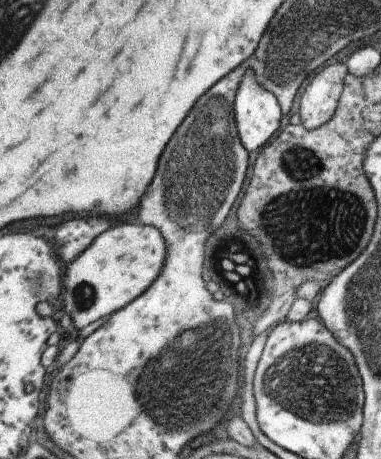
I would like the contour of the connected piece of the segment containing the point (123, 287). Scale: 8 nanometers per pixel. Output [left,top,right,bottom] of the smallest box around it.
[63,225,166,331]

